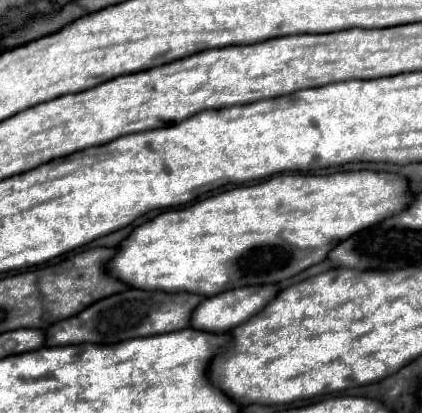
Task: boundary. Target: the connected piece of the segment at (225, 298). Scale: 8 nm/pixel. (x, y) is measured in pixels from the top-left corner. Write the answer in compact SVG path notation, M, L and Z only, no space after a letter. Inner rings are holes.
M277 284L243 286L203 300L193 316L191 328L205 332L229 332L261 312L279 294Z

